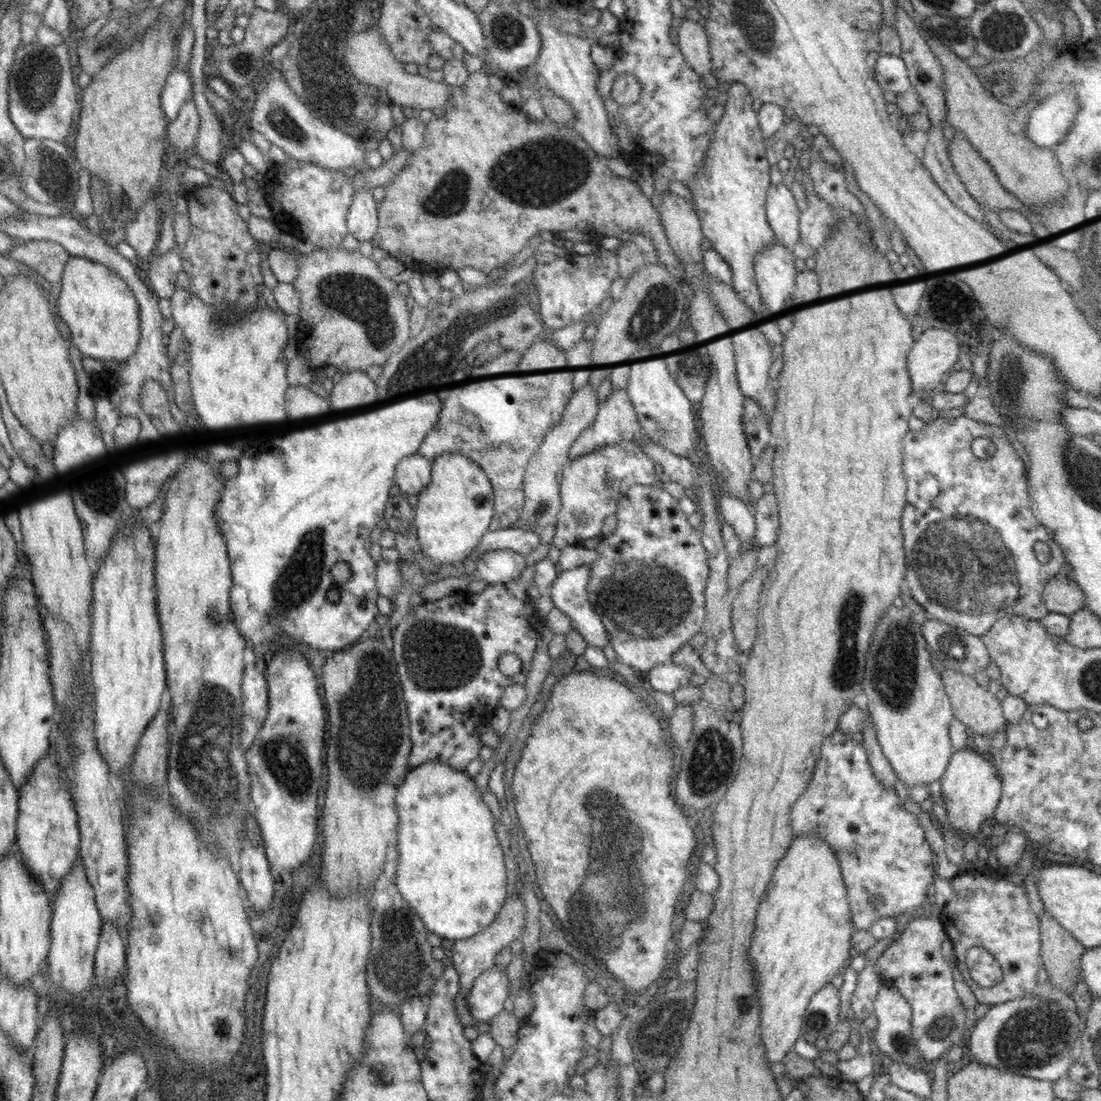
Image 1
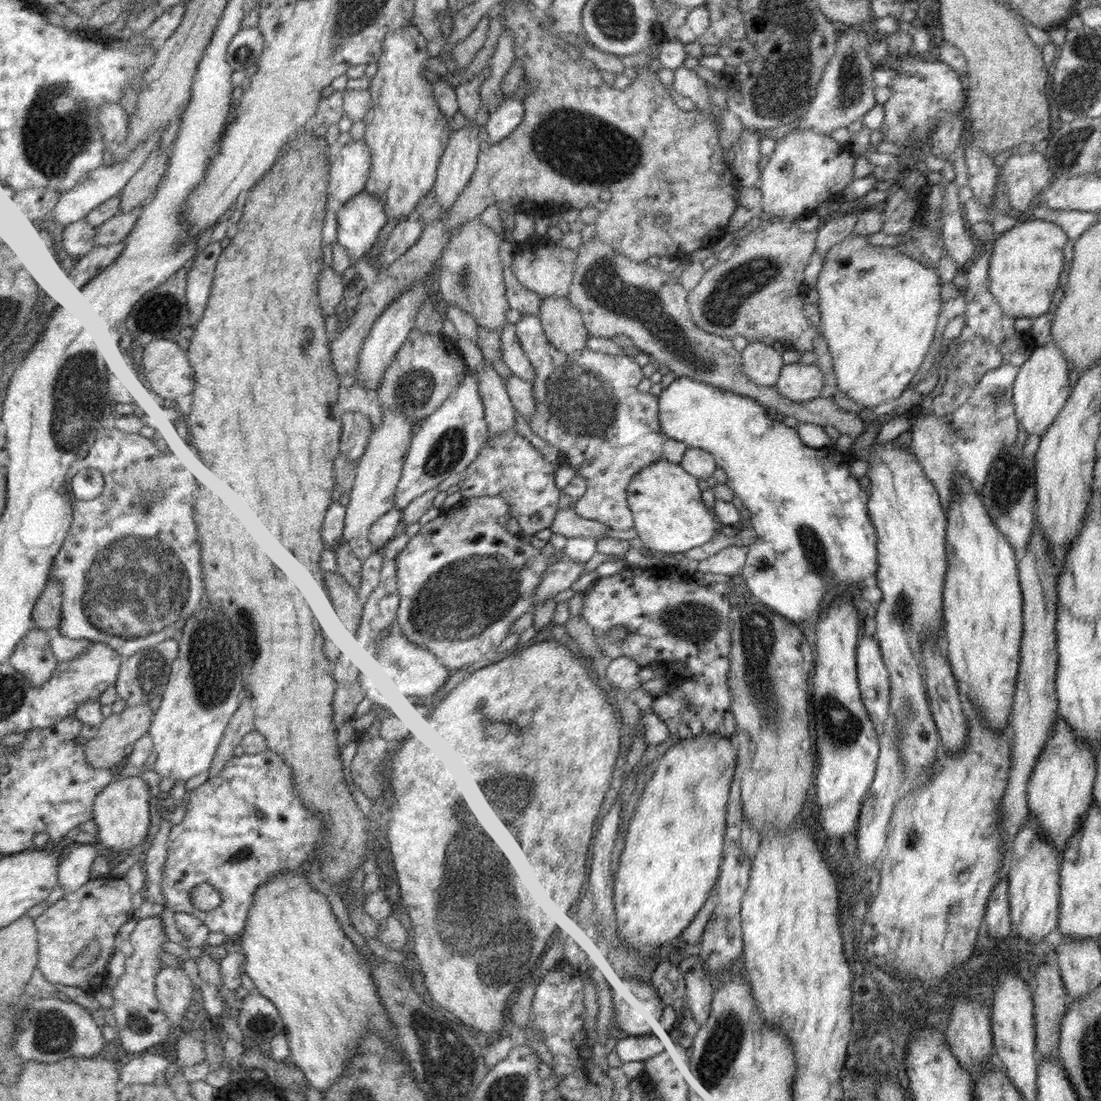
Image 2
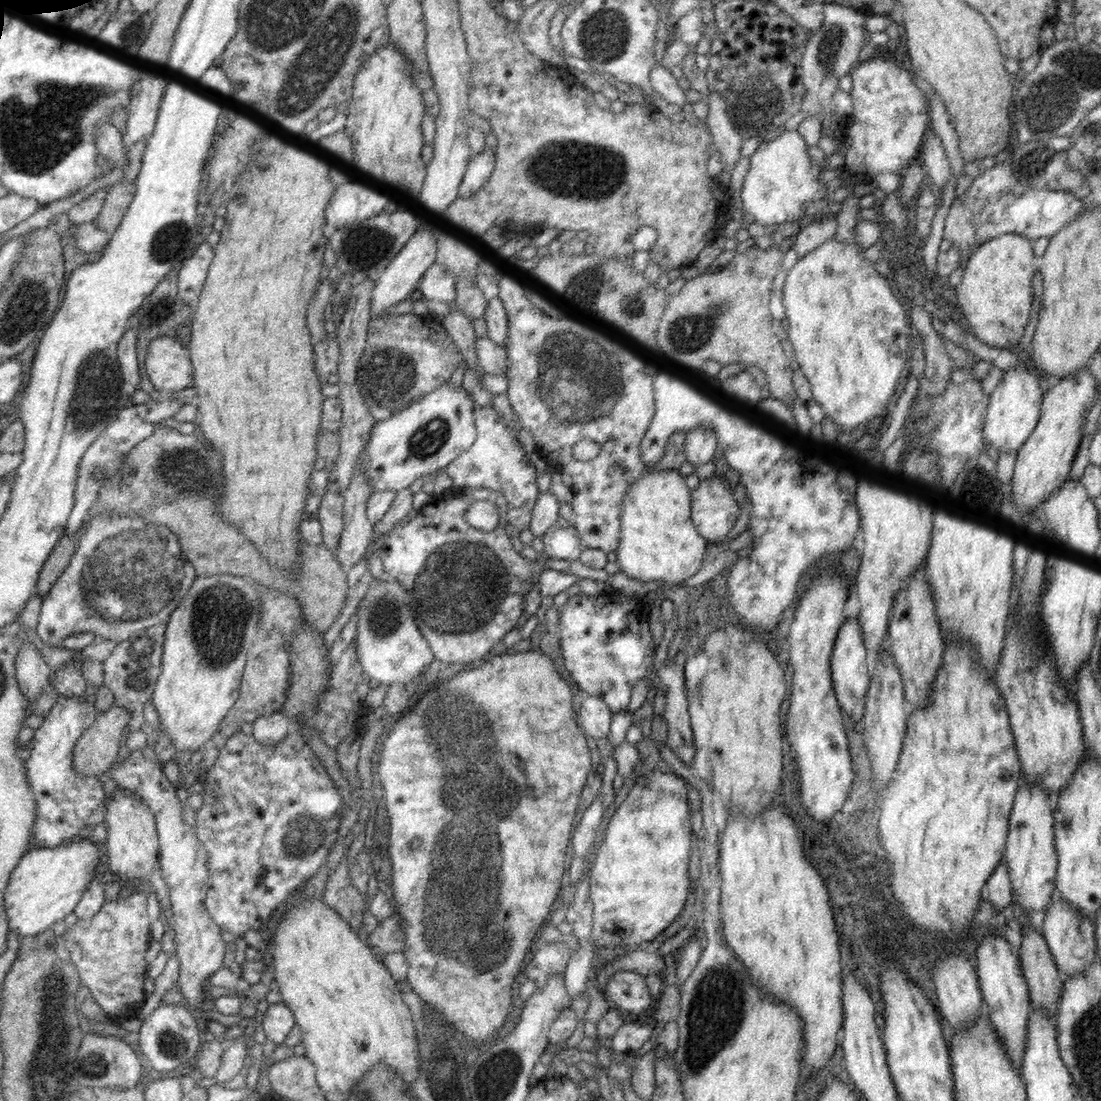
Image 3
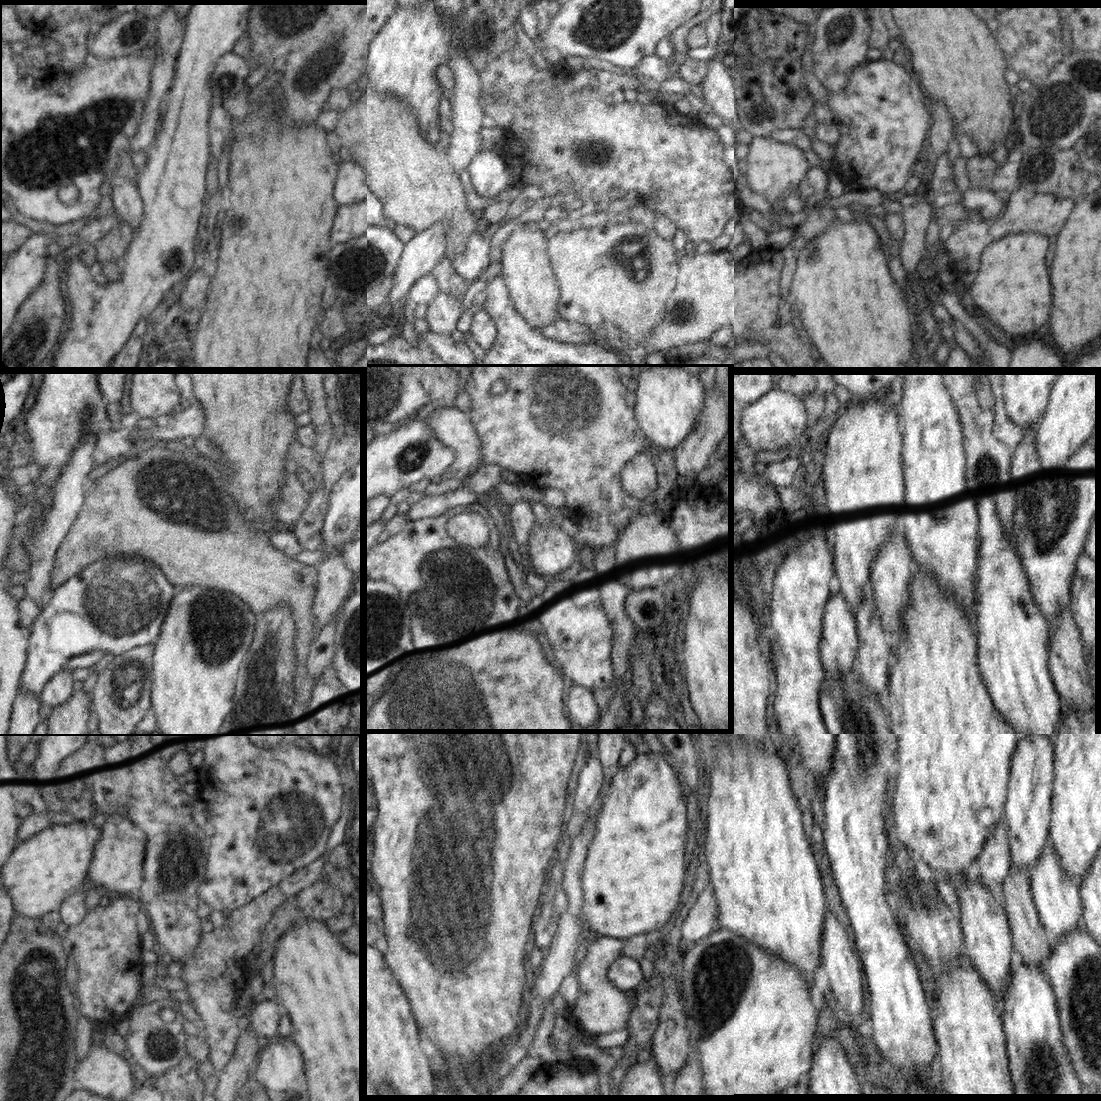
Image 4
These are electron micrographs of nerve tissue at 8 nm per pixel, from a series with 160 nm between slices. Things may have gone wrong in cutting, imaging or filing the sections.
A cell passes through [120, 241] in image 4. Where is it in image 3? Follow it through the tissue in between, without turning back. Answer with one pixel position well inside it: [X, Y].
[120, 195]

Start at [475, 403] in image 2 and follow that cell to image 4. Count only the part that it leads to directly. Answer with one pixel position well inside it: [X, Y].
[409, 455]

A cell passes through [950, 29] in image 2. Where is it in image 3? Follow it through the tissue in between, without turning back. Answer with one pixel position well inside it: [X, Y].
[950, 46]

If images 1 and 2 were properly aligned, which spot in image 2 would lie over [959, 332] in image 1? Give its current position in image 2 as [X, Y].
[141, 341]

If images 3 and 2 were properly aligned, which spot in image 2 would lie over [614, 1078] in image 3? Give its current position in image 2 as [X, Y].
[626, 1091]

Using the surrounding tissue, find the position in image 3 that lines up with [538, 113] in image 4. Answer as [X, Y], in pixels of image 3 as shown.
[531, 127]

